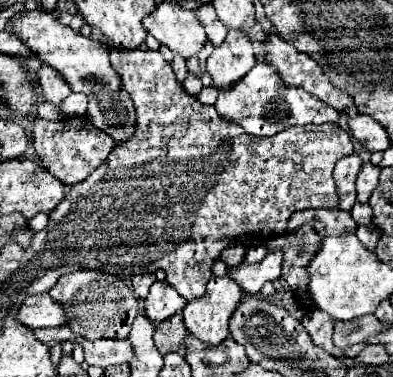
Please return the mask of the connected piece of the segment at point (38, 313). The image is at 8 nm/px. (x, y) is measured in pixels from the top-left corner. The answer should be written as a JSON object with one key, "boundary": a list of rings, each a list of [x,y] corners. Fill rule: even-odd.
{"boundary":[[[48,294],[28,296],[22,302],[16,320],[22,326],[28,326],[32,330],[54,328],[54,326],[64,324],[64,310],[60,310],[60,306],[56,306],[56,302],[52,302],[52,298]]]}

